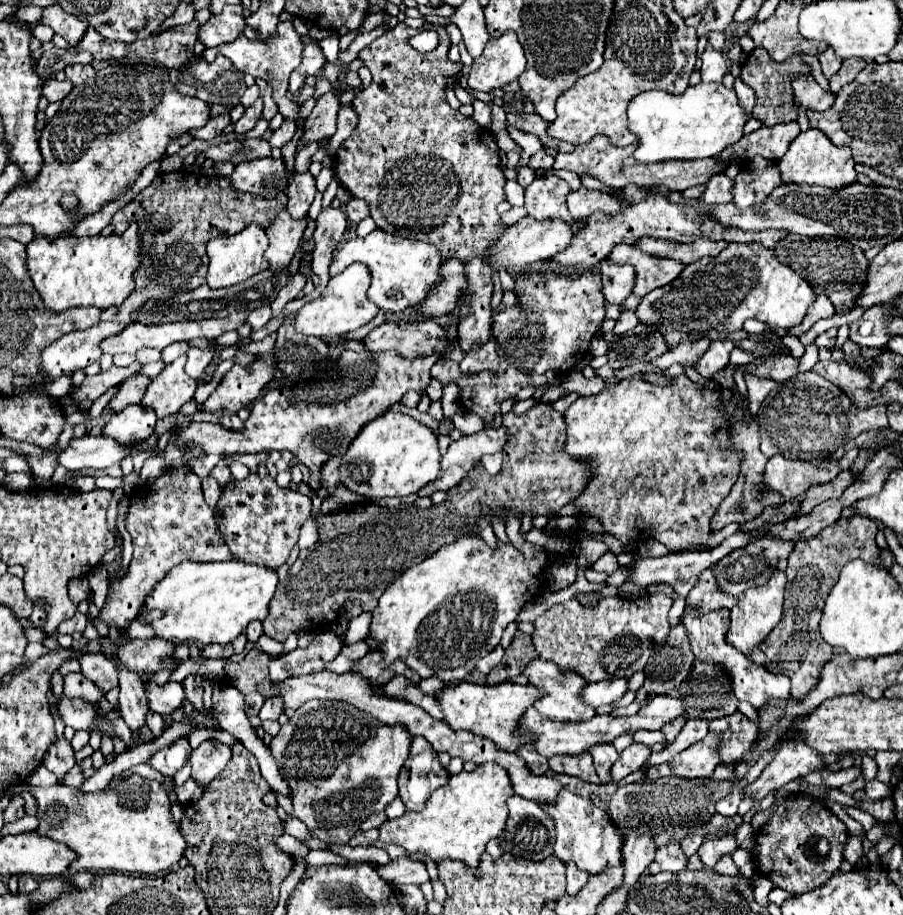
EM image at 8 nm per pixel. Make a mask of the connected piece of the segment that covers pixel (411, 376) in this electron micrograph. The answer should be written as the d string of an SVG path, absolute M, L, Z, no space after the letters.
M344 350L338 358L336 368L314 374L310 380L294 386L282 386L268 390L252 410L244 424L244 432L230 432L222 424L192 422L188 426L176 426L170 438L176 440L180 452L186 442L202 446L204 454L246 454L246 452L270 452L290 450L300 458L310 472L310 488L320 486L320 466L332 456L342 456L360 428L386 412L388 406L396 404L408 390L424 392L430 382L432 364L444 356L434 352L432 356L420 356L416 360L404 360L396 352L352 352Z

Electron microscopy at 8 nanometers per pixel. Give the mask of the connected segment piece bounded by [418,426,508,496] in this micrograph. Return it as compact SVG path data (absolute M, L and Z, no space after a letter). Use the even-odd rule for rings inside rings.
M504 426L488 428L488 430L484 428L478 434L462 436L460 440L452 442L448 452L442 456L442 470L438 478L418 494L430 496L436 490L450 490L480 464L482 456L502 452L506 442L508 442L508 430Z

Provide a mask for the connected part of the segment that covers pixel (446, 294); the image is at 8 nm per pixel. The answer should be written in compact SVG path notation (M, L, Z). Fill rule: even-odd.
M456 258L442 264L442 276L442 282L438 282L438 286L434 286L430 294L426 294L426 302L420 302L416 306L418 320L450 314L456 308L460 294L466 290L464 264Z

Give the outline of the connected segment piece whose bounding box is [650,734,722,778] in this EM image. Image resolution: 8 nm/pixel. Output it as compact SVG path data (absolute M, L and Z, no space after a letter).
M708 734L702 742L696 742L688 750L682 750L676 754L670 762L664 762L660 766L654 766L650 770L650 776L684 776L684 778L710 778L714 768L720 766L718 754L714 754L714 746L718 746L718 738L714 734Z

